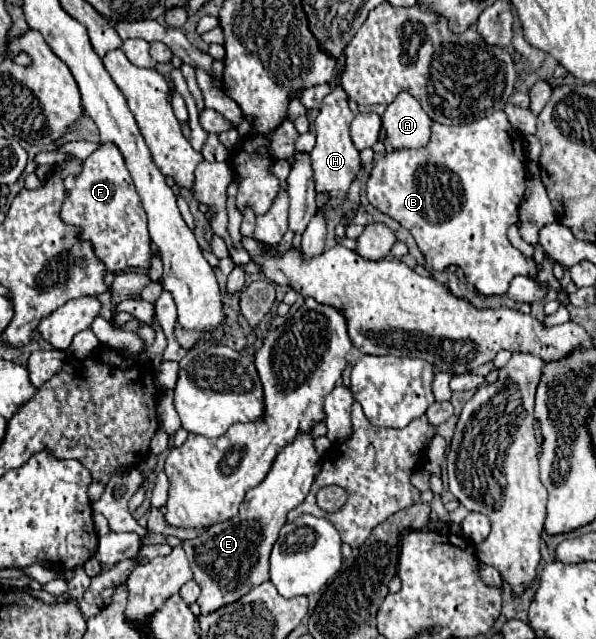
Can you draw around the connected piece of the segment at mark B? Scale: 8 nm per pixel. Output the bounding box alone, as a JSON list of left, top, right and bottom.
[367,111,537,295]

